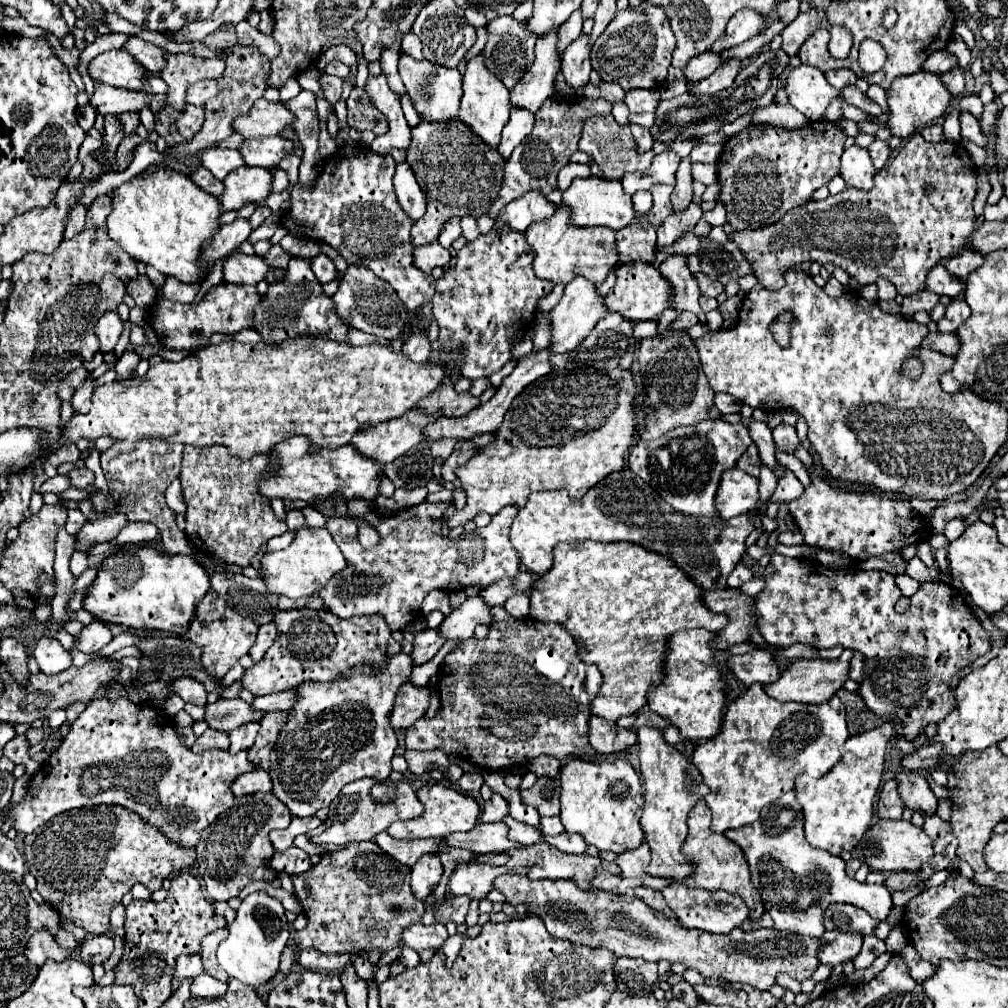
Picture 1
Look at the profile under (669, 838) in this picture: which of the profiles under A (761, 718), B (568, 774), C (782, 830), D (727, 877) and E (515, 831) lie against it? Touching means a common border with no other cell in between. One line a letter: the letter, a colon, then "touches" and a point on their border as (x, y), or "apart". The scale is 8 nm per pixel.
A: touches (700, 775)
B: touches (642, 806)
C: apart
D: touches (684, 842)
E: apart

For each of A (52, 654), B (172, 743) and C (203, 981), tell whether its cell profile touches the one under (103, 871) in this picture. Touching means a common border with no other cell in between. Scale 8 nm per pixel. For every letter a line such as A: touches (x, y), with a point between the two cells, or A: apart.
A: apart
B: touches (127, 810)
C: apart

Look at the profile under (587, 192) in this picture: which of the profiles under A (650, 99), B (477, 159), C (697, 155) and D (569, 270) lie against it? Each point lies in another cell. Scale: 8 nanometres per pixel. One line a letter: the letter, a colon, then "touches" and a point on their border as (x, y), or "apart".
A: apart
B: apart
C: apart
D: touches (583, 226)

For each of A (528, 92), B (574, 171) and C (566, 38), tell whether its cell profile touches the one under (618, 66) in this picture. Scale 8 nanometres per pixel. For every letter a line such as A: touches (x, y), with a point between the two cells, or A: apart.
A: apart
B: apart
C: apart

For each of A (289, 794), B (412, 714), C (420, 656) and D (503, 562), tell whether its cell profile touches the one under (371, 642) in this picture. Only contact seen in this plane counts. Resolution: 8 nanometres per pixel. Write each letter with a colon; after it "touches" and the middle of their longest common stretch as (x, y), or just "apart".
A: touches (337, 677)
B: apart
C: apart
D: touches (359, 615)

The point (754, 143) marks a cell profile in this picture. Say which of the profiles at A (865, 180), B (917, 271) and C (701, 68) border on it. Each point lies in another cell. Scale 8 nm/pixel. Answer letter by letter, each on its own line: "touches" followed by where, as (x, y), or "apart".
A: touches (839, 162)
B: touches (776, 222)
C: apart

